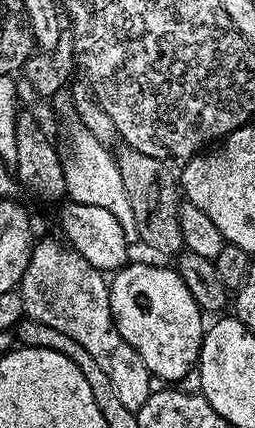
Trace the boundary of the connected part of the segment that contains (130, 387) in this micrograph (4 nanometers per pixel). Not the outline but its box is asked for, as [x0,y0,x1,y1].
[19,240,151,411]

